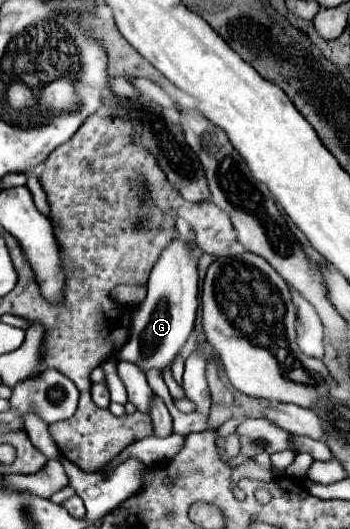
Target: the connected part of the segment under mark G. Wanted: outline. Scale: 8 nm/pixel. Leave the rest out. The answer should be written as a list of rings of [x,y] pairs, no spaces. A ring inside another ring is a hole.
[[[175,236],[157,264],[151,270],[147,282],[147,296],[139,304],[137,312],[131,318],[131,334],[127,344],[121,348],[121,360],[135,362],[141,370],[157,368],[163,370],[171,366],[173,358],[181,352],[185,340],[189,338],[195,322],[195,312],[199,306],[199,276],[197,262],[201,258],[201,250],[195,242],[187,242],[181,236]],[[197,288],[197,292],[195,292]]]

